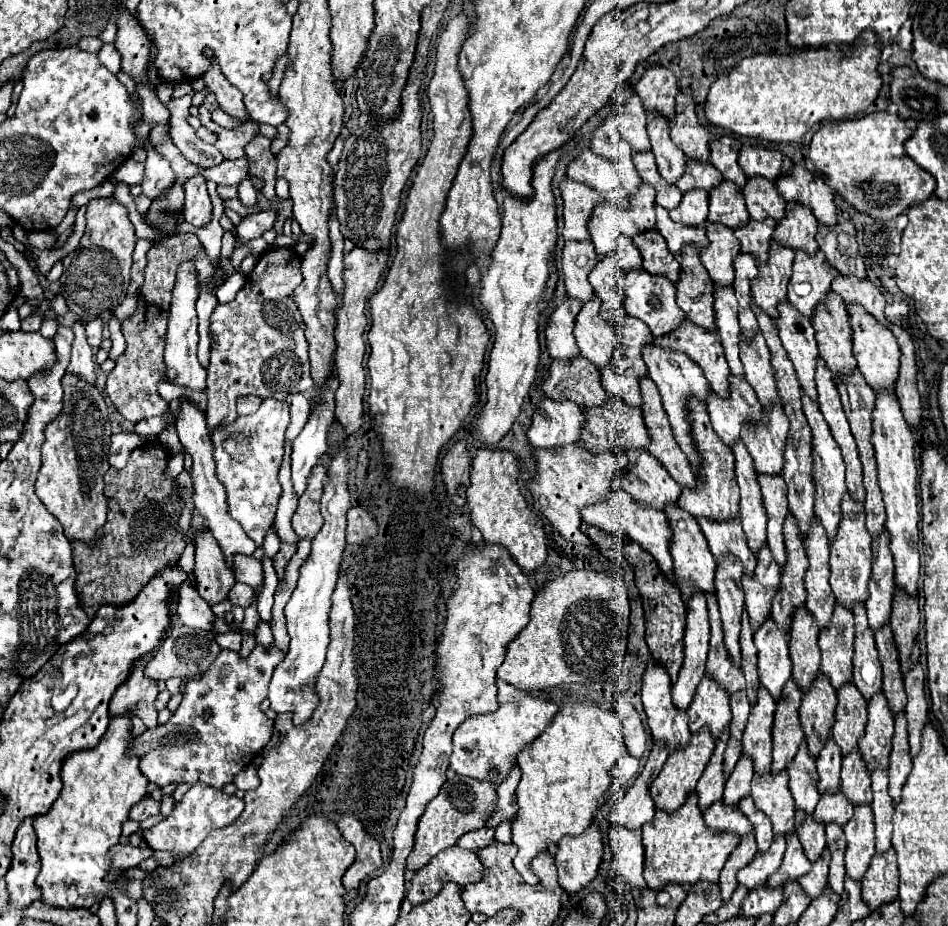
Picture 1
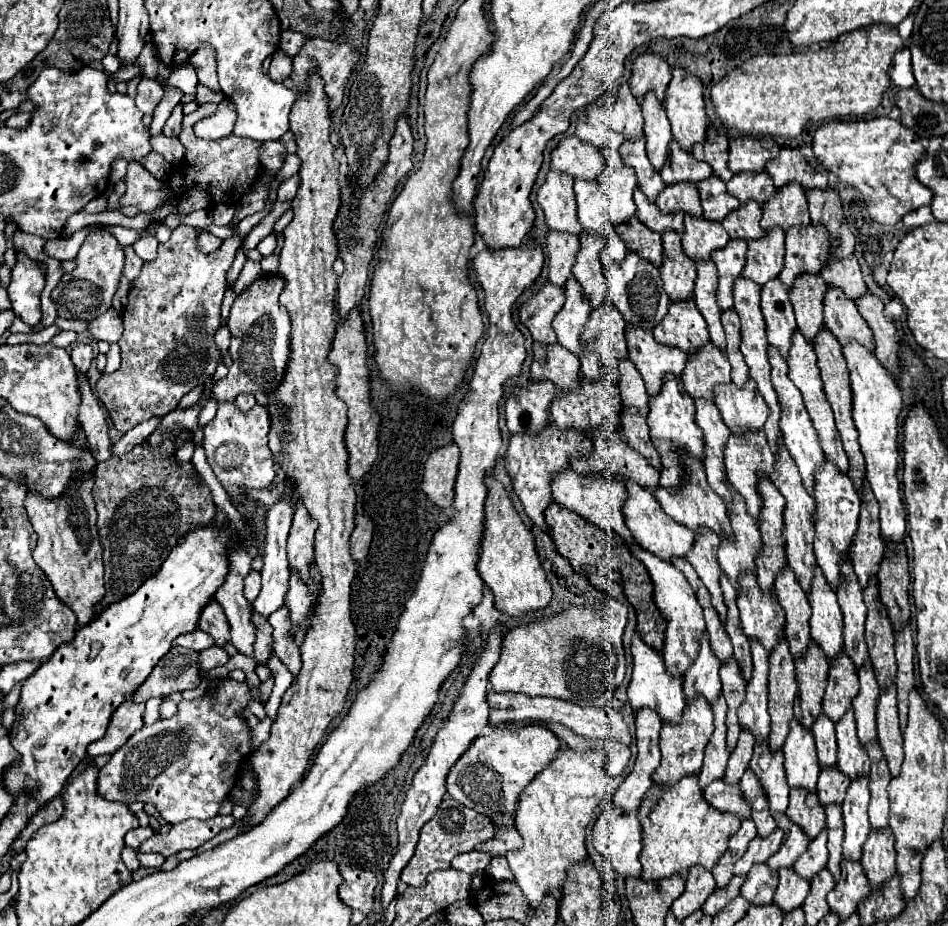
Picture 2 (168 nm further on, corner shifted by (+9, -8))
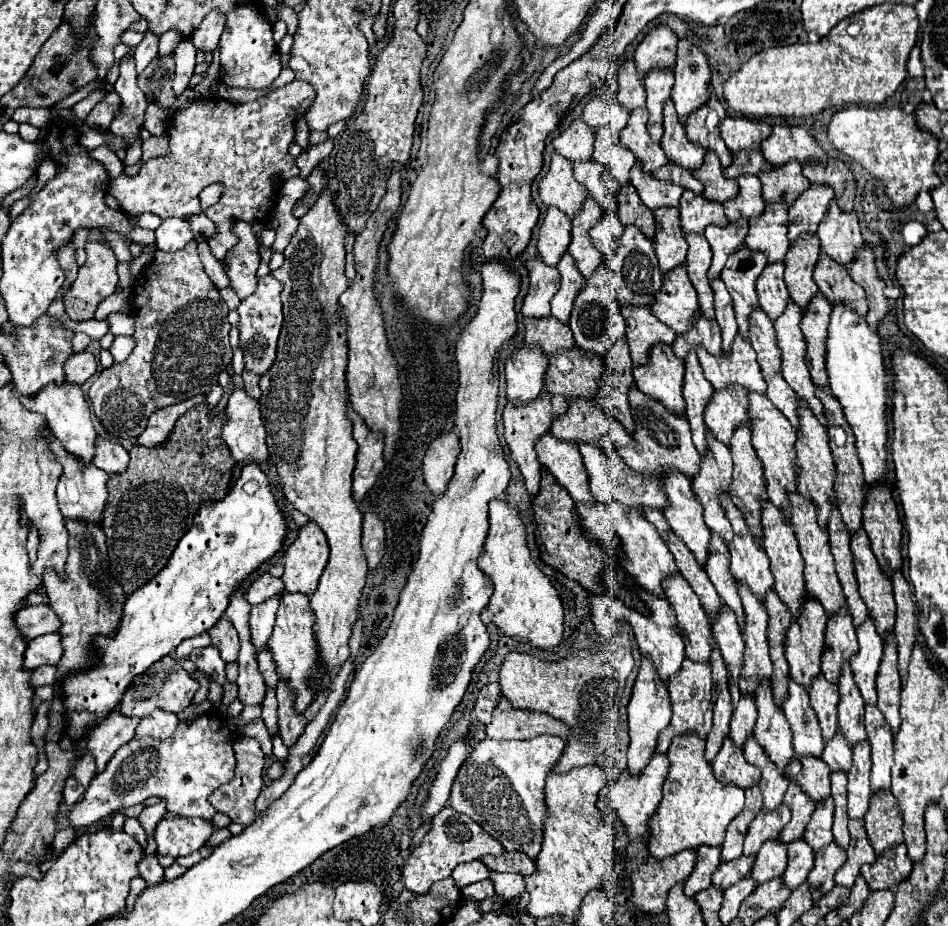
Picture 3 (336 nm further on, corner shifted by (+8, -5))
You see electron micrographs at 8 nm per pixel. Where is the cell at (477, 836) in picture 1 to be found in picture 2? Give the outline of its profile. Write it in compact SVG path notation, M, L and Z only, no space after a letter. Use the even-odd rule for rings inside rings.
M470 851L466 855L458 855L458 859L454 859L452 867L458 871L464 871L468 875L474 875L478 871L484 871L490 863L490 855L482 855L482 851Z

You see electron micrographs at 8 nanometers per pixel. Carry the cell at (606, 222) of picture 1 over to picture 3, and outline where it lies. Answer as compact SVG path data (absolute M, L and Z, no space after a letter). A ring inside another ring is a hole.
M589 160L589 162L573 162L573 170L575 170L575 180L587 188L587 192L595 202L601 204L609 194L603 178L605 168L599 162Z

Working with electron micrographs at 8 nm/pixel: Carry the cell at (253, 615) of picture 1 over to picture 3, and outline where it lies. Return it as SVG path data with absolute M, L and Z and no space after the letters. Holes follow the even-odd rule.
M261 717L246 725L242 732L246 736L255 738L260 743L261 750L265 756L271 756L273 754L271 737Z

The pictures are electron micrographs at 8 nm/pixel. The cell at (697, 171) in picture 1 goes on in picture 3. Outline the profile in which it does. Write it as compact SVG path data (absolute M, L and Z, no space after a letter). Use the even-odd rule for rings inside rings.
M671 100L665 102L663 114L665 114L665 122L663 122L665 134L663 134L663 140L661 140L661 148L667 156L667 160L675 162L675 164L679 164L687 170L697 170L703 164L705 150L687 140L685 128L677 118L677 112L675 112L675 106L673 106Z

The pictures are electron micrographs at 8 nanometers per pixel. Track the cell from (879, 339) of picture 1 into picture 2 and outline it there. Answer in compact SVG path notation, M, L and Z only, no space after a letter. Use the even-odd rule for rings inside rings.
M828 287L824 295L824 323L834 337L840 339L840 343L846 343L846 339L858 339L868 347L874 345L868 323L858 313L854 301L848 299L838 287Z

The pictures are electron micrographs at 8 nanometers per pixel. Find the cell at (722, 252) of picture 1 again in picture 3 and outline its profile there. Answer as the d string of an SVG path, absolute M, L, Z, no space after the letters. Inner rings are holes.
M685 190L681 196L681 228L683 234L703 234L707 226L727 226L727 218L723 214L723 206L717 202L703 200L703 196L695 196L691 190Z

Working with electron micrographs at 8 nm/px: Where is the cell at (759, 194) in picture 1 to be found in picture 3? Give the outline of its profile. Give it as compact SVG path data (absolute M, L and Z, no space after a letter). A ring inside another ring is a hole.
M741 152L733 156L733 164L723 170L723 174L731 180L737 180L737 176L749 176L749 174L759 174L759 172L769 172L773 164L769 164L761 152Z

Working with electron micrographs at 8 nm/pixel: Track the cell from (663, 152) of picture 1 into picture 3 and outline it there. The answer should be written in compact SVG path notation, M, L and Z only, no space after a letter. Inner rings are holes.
M655 68L645 76L647 92L647 110L649 110L649 136L653 142L659 142L663 136L663 102L671 96L673 88L673 70Z

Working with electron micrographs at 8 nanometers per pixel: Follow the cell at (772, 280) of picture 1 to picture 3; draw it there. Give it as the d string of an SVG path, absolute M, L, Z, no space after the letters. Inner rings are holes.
M771 204L759 218L751 220L745 244L753 252L763 252L767 262L783 262L789 250L787 206Z

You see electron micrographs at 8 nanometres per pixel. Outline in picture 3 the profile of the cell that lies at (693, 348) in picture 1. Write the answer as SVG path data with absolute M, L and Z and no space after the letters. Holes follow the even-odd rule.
M685 266L667 272L657 302L651 306L651 312L675 334L683 334L695 326L695 320L699 316L699 302Z

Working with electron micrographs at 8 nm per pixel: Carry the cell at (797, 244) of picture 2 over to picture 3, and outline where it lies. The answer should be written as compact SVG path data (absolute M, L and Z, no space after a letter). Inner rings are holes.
M811 184L795 204L789 208L789 242L799 240L803 234L817 234L819 224L827 216L833 192L829 186Z

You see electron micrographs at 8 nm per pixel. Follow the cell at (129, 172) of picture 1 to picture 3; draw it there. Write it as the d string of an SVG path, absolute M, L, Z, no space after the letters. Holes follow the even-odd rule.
M293 80L291 84L247 104L231 104L217 98L195 100L167 126L167 154L163 158L147 160L135 176L121 174L113 178L107 192L119 202L121 210L131 216L153 212L165 220L205 212L217 224L217 234L209 240L211 252L219 262L223 262L227 250L239 242L239 238L231 232L233 222L267 220L267 206L271 218L277 198L273 190L273 176L287 180L299 174L293 156L287 152L295 136L291 110L295 108L303 114L311 106L313 98L315 92L309 84ZM211 184L223 186L221 198L207 210L201 210L199 194Z

